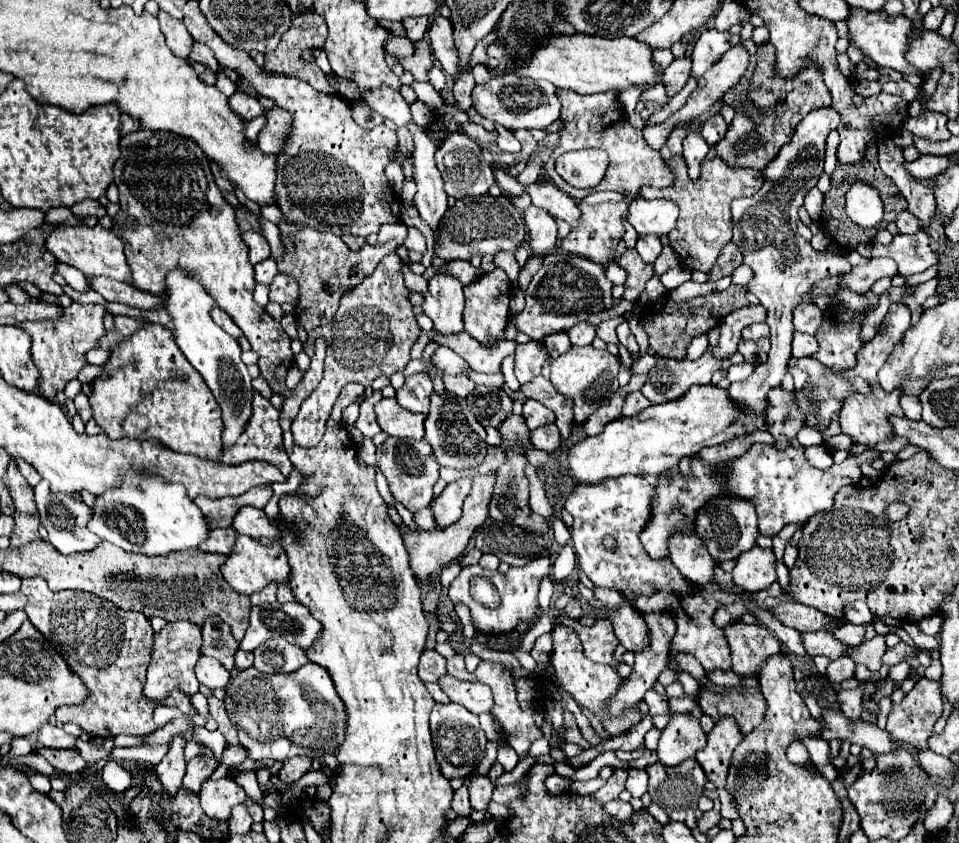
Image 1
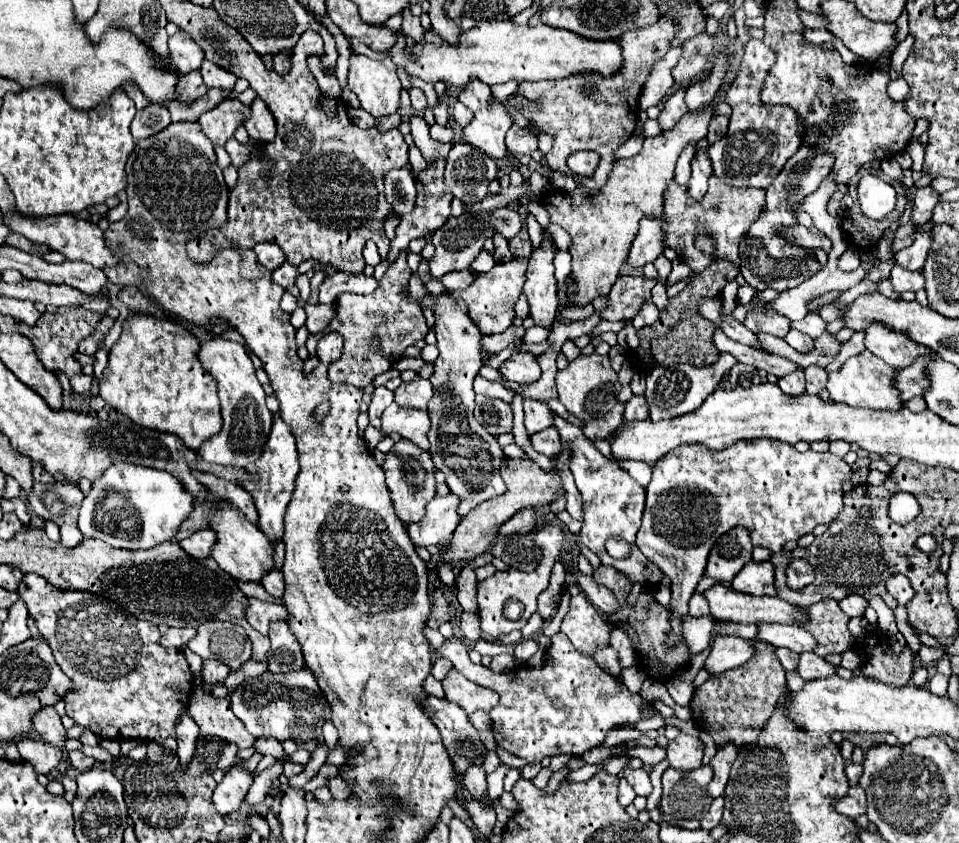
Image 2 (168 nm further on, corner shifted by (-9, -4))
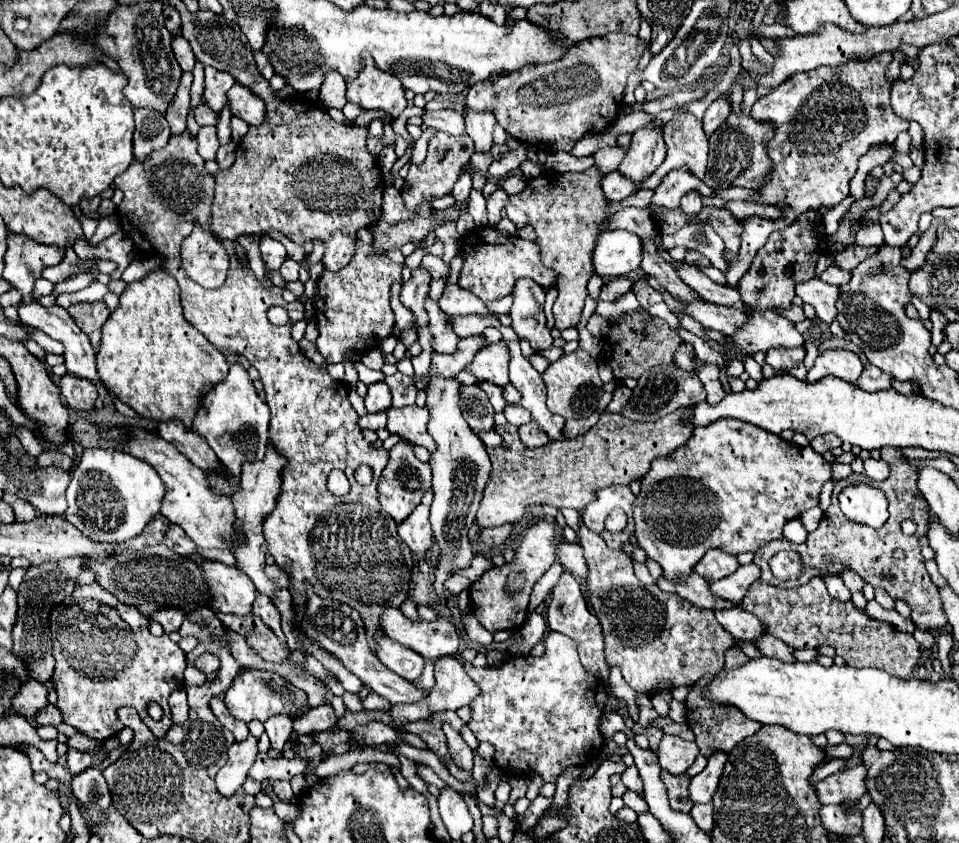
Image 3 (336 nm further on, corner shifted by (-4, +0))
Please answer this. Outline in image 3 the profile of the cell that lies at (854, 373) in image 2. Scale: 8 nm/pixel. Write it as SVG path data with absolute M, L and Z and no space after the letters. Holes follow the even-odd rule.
M832 349L832 351L826 351L824 355L818 355L818 359L816 359L814 367L808 371L806 379L820 381L820 379L832 375L832 377L840 377L856 387L862 371L864 371L864 363L856 353L844 351L844 349Z

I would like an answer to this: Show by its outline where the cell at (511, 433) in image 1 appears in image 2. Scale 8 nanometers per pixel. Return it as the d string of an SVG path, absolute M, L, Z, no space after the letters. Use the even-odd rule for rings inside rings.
M525 509L525 511L519 511L517 515L513 515L507 523L503 523L499 533L501 535L513 535L513 533L525 535L525 533L531 533L533 527L535 527L535 511Z

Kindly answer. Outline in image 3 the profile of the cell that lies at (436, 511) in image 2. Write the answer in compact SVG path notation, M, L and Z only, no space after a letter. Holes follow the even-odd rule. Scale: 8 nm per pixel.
M418 505L404 523L398 525L398 535L404 539L404 543L416 553L426 553L434 545L434 535L432 535L432 525L428 519L428 505Z

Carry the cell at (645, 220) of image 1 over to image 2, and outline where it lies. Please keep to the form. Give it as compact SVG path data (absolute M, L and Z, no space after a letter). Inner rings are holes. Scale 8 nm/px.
M643 219L639 233L635 241L631 243L627 265L631 269L641 269L647 263L653 263L665 249L663 231L661 231L661 219Z

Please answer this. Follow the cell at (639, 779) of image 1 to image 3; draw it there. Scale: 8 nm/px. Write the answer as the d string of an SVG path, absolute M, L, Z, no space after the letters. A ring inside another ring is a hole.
M632 765L632 767L626 767L626 771L622 773L622 783L630 789L630 791L634 791L634 793L642 793L642 789L644 789L644 783L640 783L640 775L638 775L638 771L636 771L636 765Z

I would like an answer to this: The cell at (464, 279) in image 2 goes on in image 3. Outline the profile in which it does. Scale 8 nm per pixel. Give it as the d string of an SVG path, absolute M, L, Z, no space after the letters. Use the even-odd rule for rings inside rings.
M426 255L420 265L430 271L432 279L448 279L450 277L450 265L444 263L442 259L434 257L434 255Z

